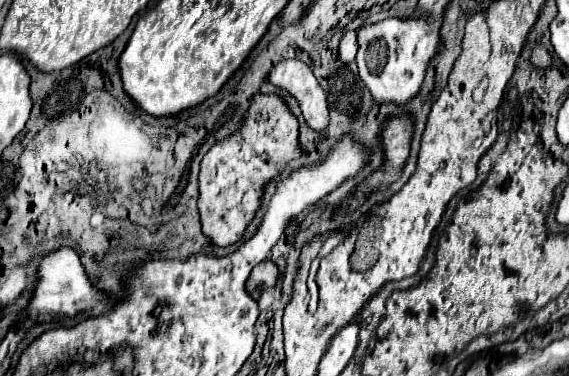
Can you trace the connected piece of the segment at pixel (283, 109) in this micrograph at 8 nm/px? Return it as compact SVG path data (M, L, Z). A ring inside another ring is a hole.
M255 94L239 130L225 140L215 142L203 156L199 166L197 207L203 234L209 236L213 244L231 246L243 236L259 208L263 184L281 172L289 160L301 156L297 134L297 118L281 96Z

